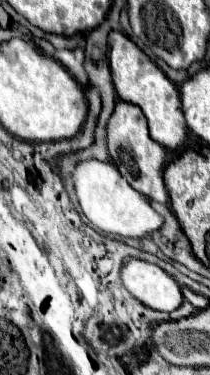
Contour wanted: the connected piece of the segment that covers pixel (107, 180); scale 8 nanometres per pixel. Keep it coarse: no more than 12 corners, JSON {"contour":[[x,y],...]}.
{"contour":[[113,163],[73,171],[83,215],[119,237],[149,237],[163,217]]}

